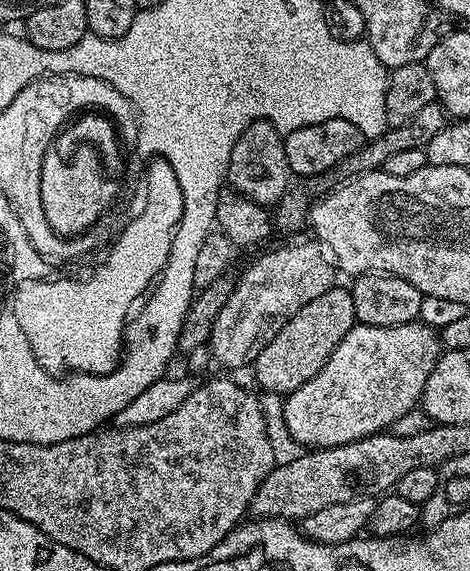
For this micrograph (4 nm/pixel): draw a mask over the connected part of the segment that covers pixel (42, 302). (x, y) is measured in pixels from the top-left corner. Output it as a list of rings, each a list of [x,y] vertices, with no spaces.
[[[159,159],[149,162],[148,186],[144,189],[144,206],[140,214],[121,231],[108,258],[89,277],[87,274],[77,284],[30,284],[20,289],[16,313],[23,325],[21,332],[26,335],[30,355],[36,364],[50,374],[60,375],[71,371],[76,375],[100,376],[116,369],[126,341],[126,322],[134,306],[149,292],[150,286],[164,271],[164,264],[170,255],[172,236],[182,219],[182,187],[178,187],[178,175],[174,175],[174,167],[170,167],[170,163]]]

